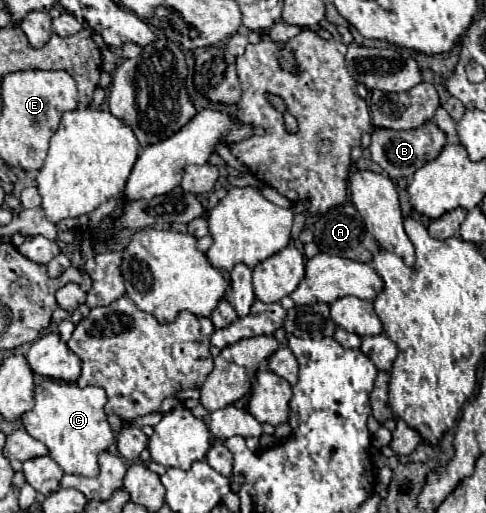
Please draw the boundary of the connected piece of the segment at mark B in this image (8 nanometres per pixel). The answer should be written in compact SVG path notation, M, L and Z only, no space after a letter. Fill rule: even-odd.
M428 121L416 129L406 129L406 131L394 131L394 129L384 129L384 127L374 127L372 131L372 145L370 145L370 155L372 161L378 163L392 179L402 179L402 177L412 177L424 163L432 161L438 157L442 147L446 145L446 135L438 129L436 123Z

